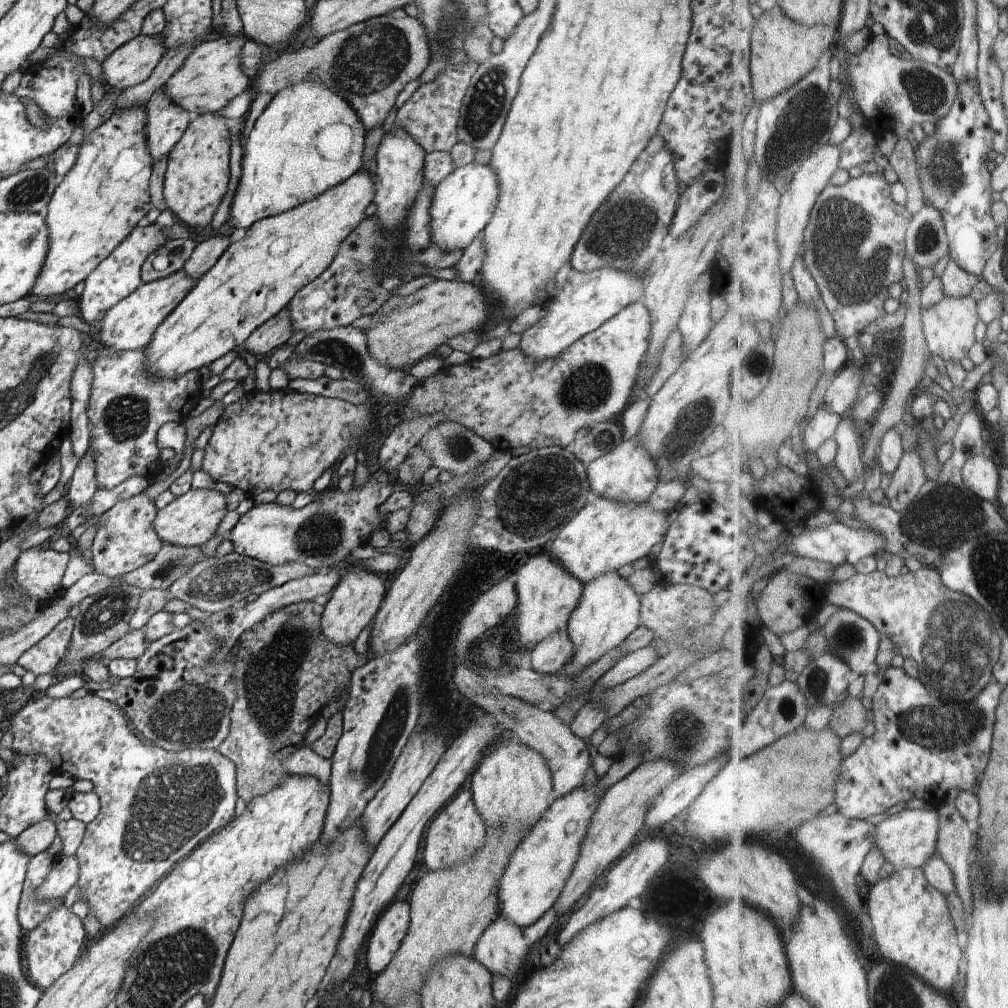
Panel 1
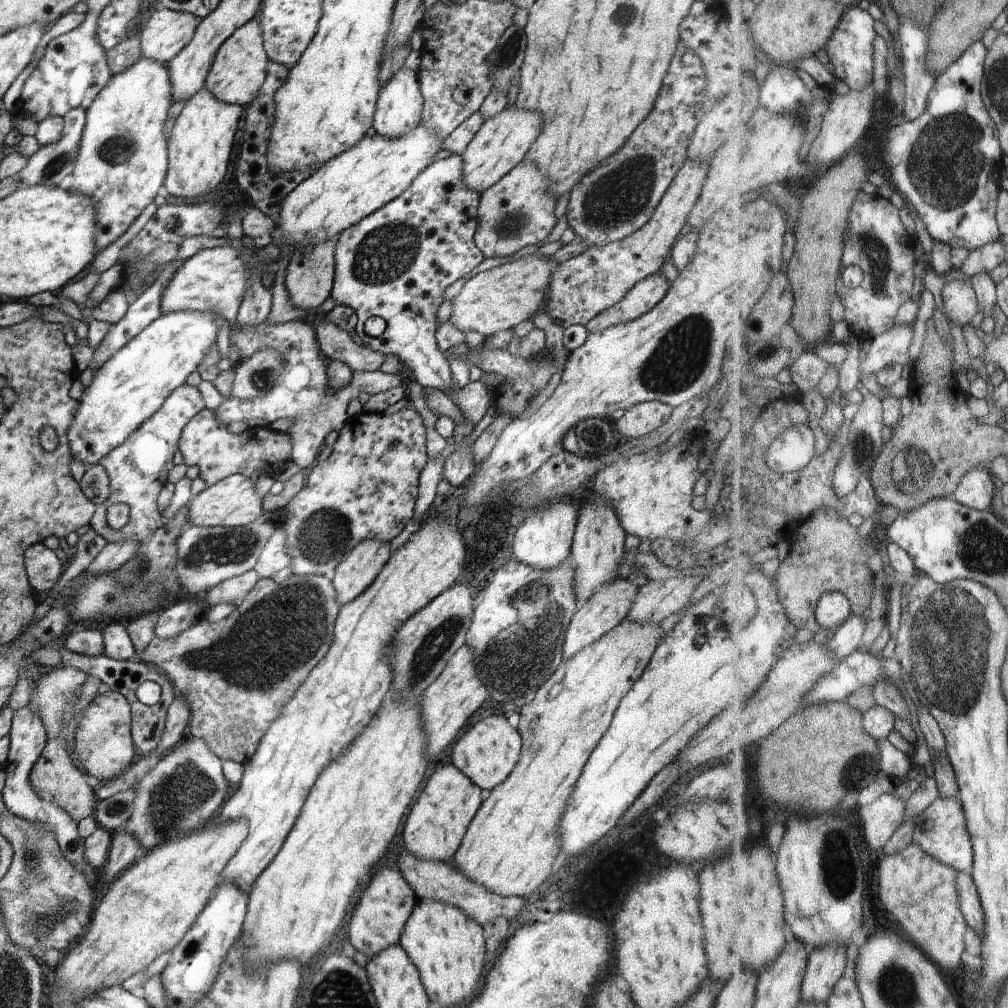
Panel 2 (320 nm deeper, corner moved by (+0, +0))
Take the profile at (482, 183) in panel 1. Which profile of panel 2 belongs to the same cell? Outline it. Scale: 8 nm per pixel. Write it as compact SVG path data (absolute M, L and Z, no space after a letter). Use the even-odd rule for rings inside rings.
M516 105L486 120L468 144L462 158L462 182L466 188L481 195L510 173L520 162L541 132L542 116L534 110L520 110Z

